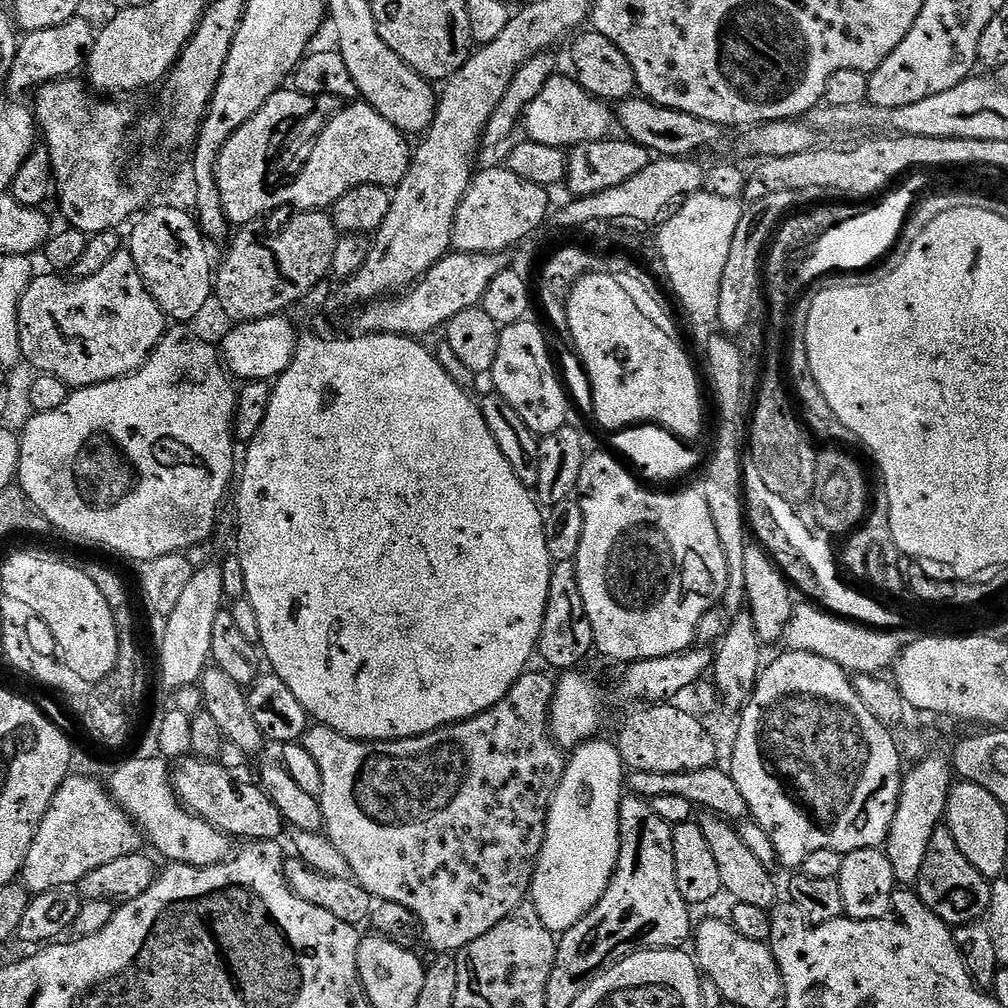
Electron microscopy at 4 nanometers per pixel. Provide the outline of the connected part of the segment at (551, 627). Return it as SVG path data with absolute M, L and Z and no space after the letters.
M575 560L555 562L550 574L550 594L546 606L546 618L542 622L542 634L538 645L538 656L541 656L547 667L572 670L589 651L593 651L592 631L586 618L586 606L582 602L582 590L578 590L578 570Z

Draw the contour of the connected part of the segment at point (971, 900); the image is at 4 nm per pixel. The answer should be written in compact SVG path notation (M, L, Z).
M947 826L934 830L934 838L930 838L926 858L922 861L922 874L918 874L914 891L921 902L949 926L975 924L988 915L991 900L989 877L978 874L978 870L966 862L966 854L958 850L958 842L954 842L954 834Z

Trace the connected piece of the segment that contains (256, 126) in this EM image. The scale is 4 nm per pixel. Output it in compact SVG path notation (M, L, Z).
M285 86L265 102L262 110L258 110L258 114L254 114L254 118L250 118L230 142L226 142L216 163L216 177L229 225L252 224L259 216L291 200L296 200L295 207L300 210L328 210L335 200L342 198L342 194L360 185L394 188L406 176L412 153L407 137L369 104L352 102L321 130L292 188L276 188L271 192L267 184L268 163L279 154L292 127L311 114L312 104L313 97Z

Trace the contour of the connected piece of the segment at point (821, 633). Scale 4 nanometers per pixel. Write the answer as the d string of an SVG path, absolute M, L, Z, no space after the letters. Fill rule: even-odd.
M812 602L797 603L792 610L785 627L782 644L789 652L813 652L822 658L830 658L838 666L842 666L849 674L883 673L883 668L891 669L900 658L906 647L896 630L877 630L860 622L853 622L835 614L829 614L823 607Z

